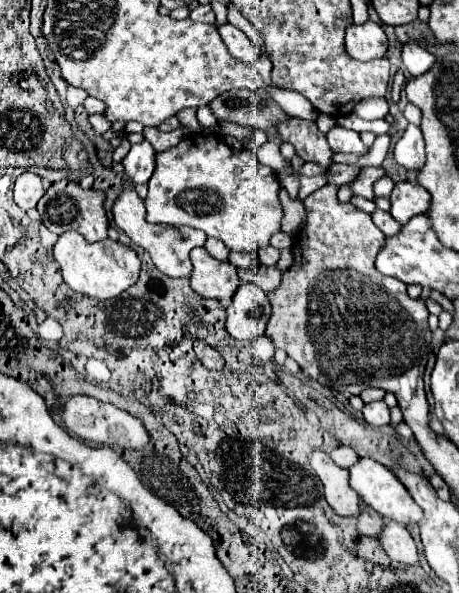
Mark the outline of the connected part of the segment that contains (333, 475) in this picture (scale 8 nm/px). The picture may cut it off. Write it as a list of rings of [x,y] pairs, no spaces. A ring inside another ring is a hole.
[[[322,451],[312,453],[310,463],[324,485],[324,497],[334,509],[334,513],[342,517],[356,517],[362,507],[362,501],[348,483],[348,469],[338,467],[332,457]]]

